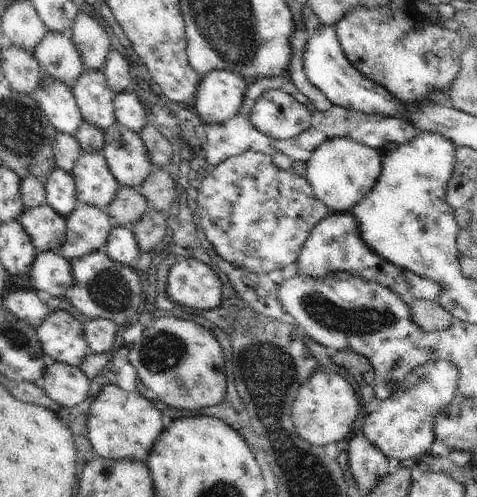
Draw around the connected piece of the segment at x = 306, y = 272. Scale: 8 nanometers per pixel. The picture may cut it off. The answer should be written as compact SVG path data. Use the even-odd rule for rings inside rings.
M350 212L333 213L322 218L306 239L296 263L300 276L324 278L324 276L330 276L336 272L348 272L348 274L358 276L358 278L363 278L368 282L382 284L388 290L392 290L394 294L398 294L407 305L420 299L436 301L438 294L440 294L440 284L436 284L428 278L420 278L420 276L416 276L409 270L401 269L399 266L394 266L388 260L378 256L372 248L368 248L366 242L360 238L356 218Z

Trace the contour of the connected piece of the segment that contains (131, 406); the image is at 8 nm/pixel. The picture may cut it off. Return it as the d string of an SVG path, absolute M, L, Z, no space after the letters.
M106 384L96 394L87 414L87 435L98 457L114 460L138 460L145 463L152 447L164 432L161 412L138 390L126 391Z

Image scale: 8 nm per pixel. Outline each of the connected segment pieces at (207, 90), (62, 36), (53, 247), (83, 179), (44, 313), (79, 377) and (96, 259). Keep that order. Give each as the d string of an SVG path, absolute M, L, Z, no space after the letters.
M212 70L201 79L198 90L191 104L195 113L201 118L201 122L207 126L224 126L228 120L232 120L237 112L240 112L247 88L244 77L237 72L229 70Z
M47 30L33 54L54 80L73 88L83 70L83 60L71 33Z
M48 203L25 208L17 220L24 226L26 234L39 253L59 251L64 246L66 218L60 216Z
M81 151L80 158L76 158L72 176L78 205L95 205L100 210L107 210L120 187L120 183L112 176L102 151L96 154Z
M32 287L20 288L9 293L5 293L4 300L2 300L4 308L14 314L16 318L24 320L26 318L28 322L37 327L41 322L44 322L45 318L48 318L48 315L51 313L48 304L42 302L37 295L37 292Z
M51 362L42 376L41 385L54 402L72 408L84 402L90 391L90 382L80 367Z
M104 248L84 254L82 258L70 260L74 284L65 298L86 316L86 318L110 318L122 329L146 308L146 298L142 296L141 280L136 268L118 264L106 254Z

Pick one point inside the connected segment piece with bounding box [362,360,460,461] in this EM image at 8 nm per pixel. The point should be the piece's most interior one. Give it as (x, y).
(403, 427)

